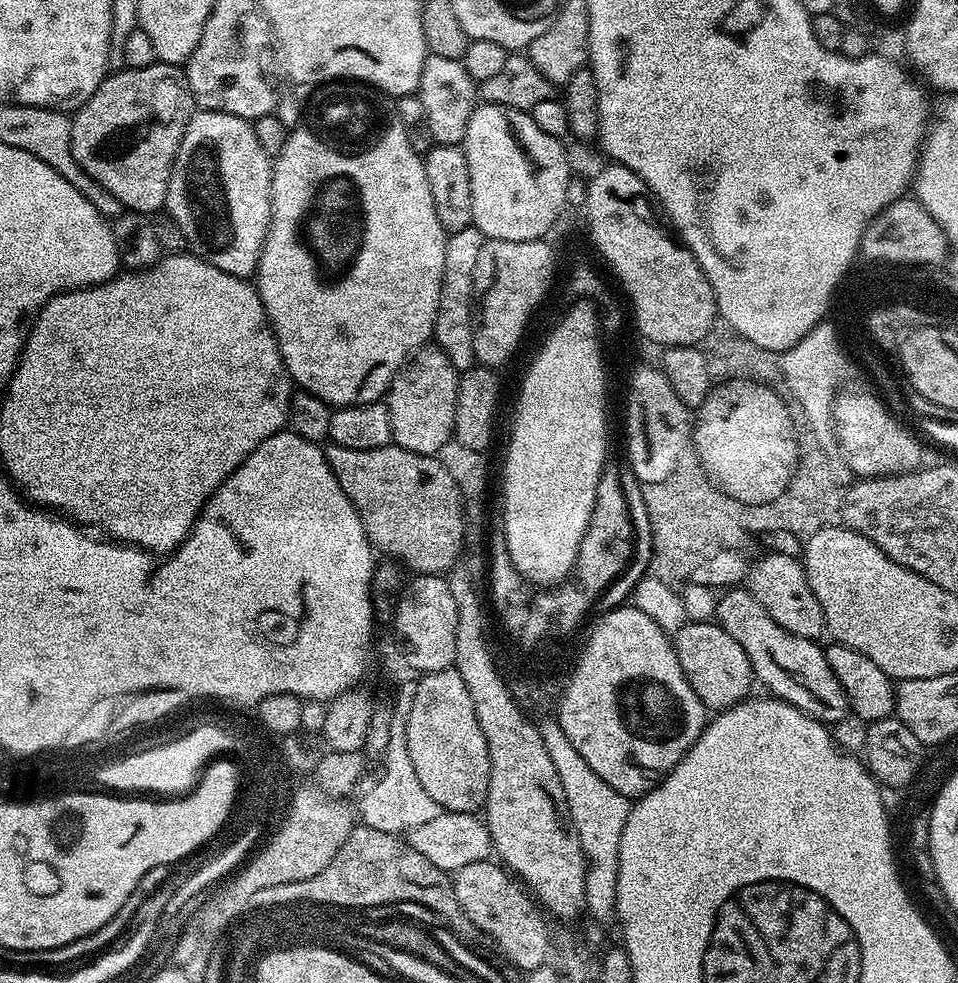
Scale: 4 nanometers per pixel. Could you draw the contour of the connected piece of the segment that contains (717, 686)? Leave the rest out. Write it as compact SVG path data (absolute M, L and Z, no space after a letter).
M715 622L684 623L674 634L674 647L678 662L690 682L690 686L694 690L694 694L698 694L698 698L704 703L705 709L732 708L735 704L741 704L742 701L749 699L751 692L748 691L751 690L752 684L754 685L750 658L746 658L746 650L742 650L742 646L738 646L738 642L734 642L734 638L730 638L730 634L726 634L726 630L722 630L719 624Z

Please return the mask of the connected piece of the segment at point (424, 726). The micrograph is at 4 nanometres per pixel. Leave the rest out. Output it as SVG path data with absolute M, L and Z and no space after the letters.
M455 668L425 673L418 684L407 726L408 752L418 780L430 798L449 812L477 811L486 801L489 788L489 752L478 724L476 710L462 677Z

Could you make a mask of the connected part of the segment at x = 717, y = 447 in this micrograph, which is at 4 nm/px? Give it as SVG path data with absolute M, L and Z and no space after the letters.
M728 380L717 383L695 413L695 455L699 456L700 464L704 467L708 479L727 493L727 496L737 496L741 502L753 502L752 500L766 502L771 494L776 494L780 488L788 484L790 458L796 456L796 447L790 446L790 425L788 415L782 414L780 409L781 400L782 397L775 389L759 384L758 381Z

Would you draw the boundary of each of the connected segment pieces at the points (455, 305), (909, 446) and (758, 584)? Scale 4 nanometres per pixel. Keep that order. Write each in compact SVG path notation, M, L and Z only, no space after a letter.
M475 226L451 233L446 239L446 258L442 262L442 286L438 294L436 321L432 327L435 347L441 348L463 374L476 364L474 354L474 326L472 325L472 295L474 294L474 266L482 251L485 236Z
M847 390L836 393L836 401L832 407L835 443L838 442L839 449L848 451L848 460L851 461L857 477L875 478L893 474L911 474L925 463L924 448L920 445L918 437L911 436L884 409L885 401L879 395L876 396L871 396L868 392L847 392Z
M772 552L769 556L762 557L756 565L751 565L746 584L757 602L764 607L766 614L770 614L770 618L774 618L778 626L790 630L790 634L798 634L802 638L814 641L819 641L820 635L825 635L822 606L814 596L803 563L797 557L795 560L784 552Z

